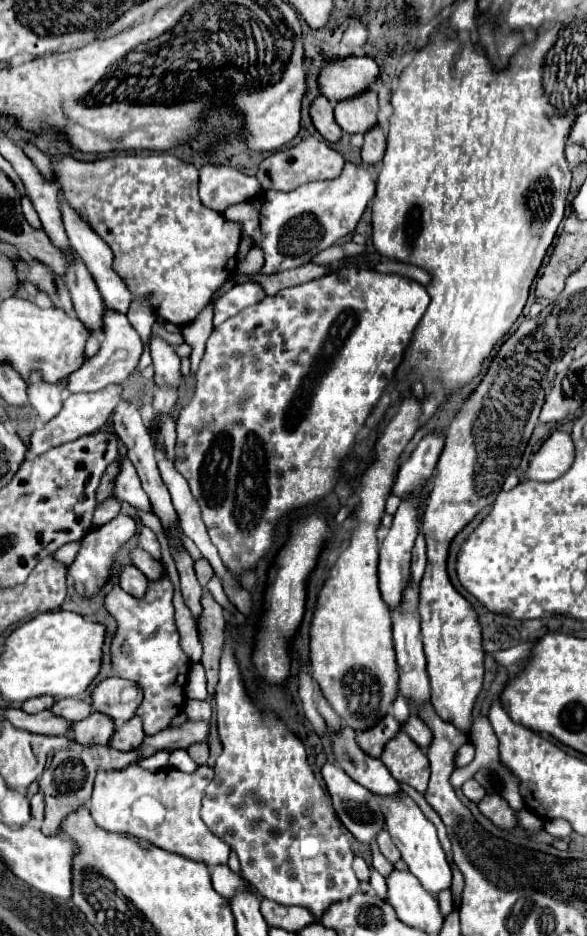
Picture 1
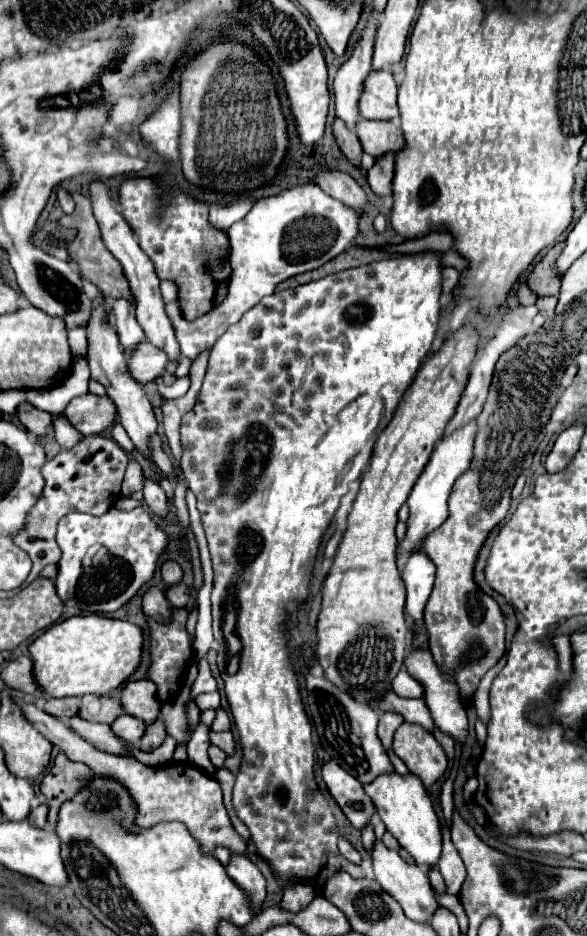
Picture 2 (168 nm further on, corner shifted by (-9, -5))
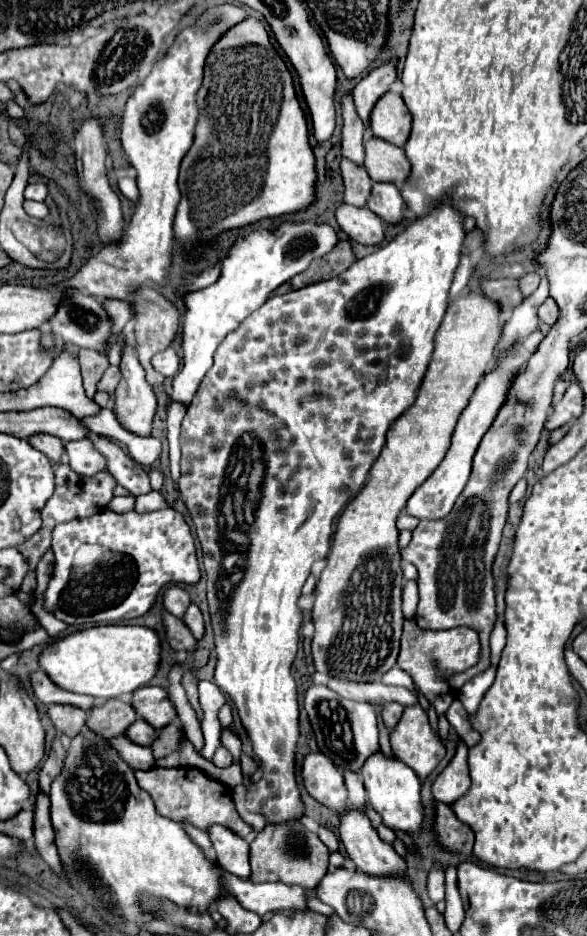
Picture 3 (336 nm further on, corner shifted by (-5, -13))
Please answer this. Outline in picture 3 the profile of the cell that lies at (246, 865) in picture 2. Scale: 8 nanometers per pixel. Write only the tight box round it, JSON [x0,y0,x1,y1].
[209,826,249,878]

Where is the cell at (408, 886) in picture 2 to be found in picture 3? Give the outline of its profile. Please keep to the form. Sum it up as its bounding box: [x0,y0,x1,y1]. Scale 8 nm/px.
[339,808,407,878]

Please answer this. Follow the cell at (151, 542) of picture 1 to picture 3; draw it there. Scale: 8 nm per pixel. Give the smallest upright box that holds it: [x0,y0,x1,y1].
[163,586,189,618]

